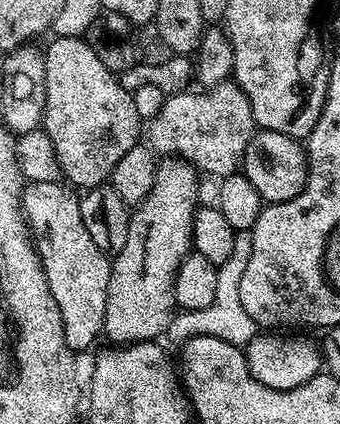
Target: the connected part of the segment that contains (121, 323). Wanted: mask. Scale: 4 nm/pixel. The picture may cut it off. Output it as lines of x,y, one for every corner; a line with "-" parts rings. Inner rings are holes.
166,156
159,161
158,171
156,172
152,190
144,196
142,202
133,207
130,215
130,223
128,224
128,240
124,240
124,248
120,248
120,252
113,255
112,265
110,268
110,279
108,280
108,304
104,308
104,324
102,325
105,337
111,338
114,344
129,344
132,342
148,342
151,340
161,339
161,334
165,335
170,328
170,322
176,313
178,301
174,293
176,292
176,272
180,268
180,264
186,259
186,255
191,253
194,237
192,236
192,228
194,227
194,213
198,211
200,199
198,199
198,177
199,171
191,165
190,162
179,156

